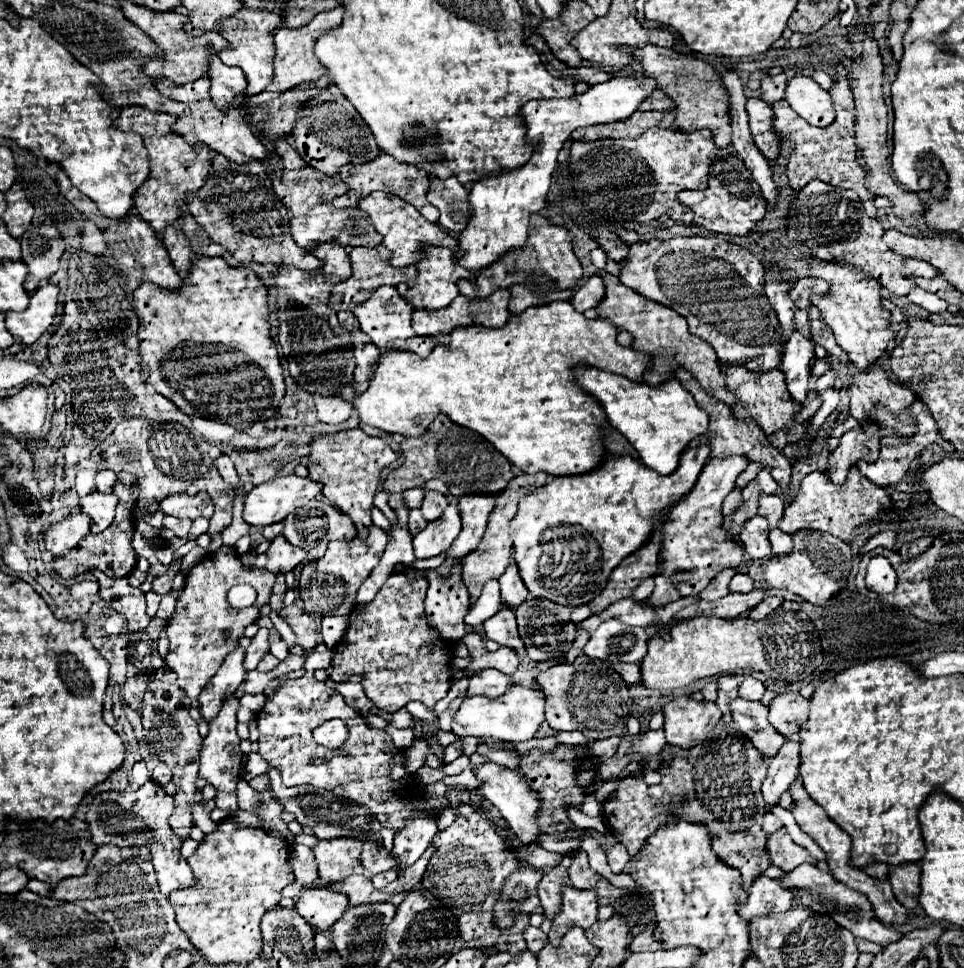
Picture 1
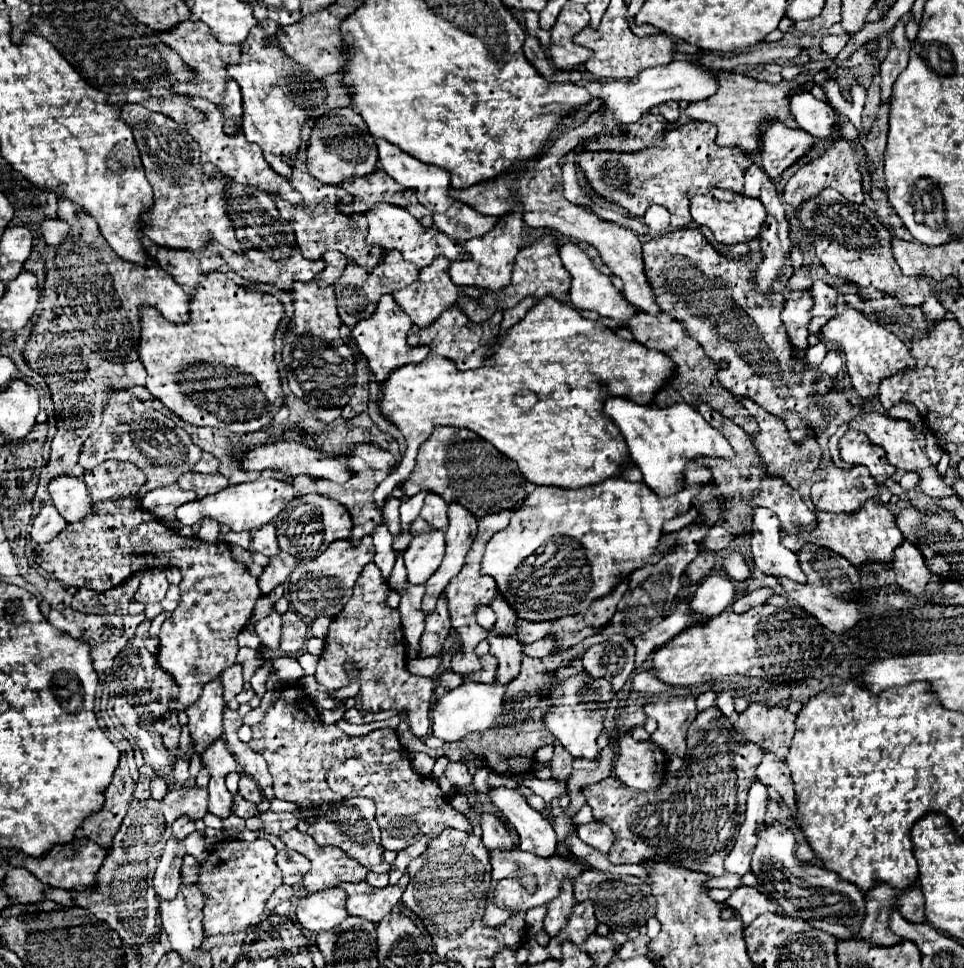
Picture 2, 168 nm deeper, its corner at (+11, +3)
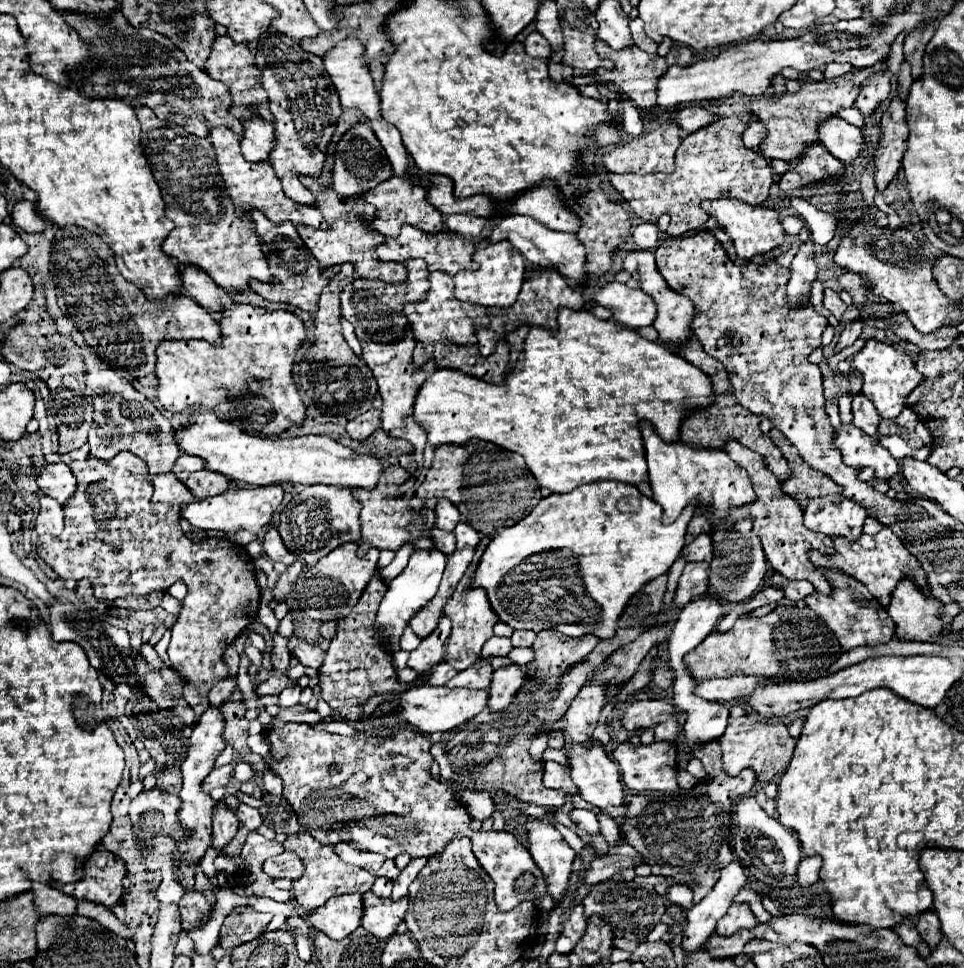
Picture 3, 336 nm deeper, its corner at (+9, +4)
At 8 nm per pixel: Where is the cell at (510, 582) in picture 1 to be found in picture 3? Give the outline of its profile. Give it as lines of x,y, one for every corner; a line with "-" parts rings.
494,636
490,638
484,648
482,648
482,658
488,658
488,656
508,656
508,652
512,650
512,640
510,638
502,638
502,636

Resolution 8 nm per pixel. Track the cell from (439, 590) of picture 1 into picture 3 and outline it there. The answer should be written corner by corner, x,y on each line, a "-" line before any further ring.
442,616
436,630
430,636
422,638
420,646
410,652
408,666
414,668
418,674
428,674
432,670
432,666
436,666
444,660
444,648
446,648
448,636
450,636
450,620
446,620
446,616

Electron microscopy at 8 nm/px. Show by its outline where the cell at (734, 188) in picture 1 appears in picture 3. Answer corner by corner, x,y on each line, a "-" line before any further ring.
720,198
720,200
702,200
702,210
718,222
720,228
730,236
736,254
740,258
752,258
756,254
764,254
772,248
778,248
784,244
784,228
780,224
778,214
768,208
768,206
752,206
740,200
730,200
730,198

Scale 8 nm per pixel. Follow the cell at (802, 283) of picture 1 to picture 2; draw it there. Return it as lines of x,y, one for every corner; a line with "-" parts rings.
814,281
814,287
810,289
810,293
814,299
812,315
824,315
828,318
836,315
836,297
838,297
836,287
826,285
824,281

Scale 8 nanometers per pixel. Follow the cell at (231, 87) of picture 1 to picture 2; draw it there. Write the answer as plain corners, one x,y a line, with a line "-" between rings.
228,79
228,89
224,93
224,103
222,103
222,115
224,115
224,129
226,133
234,133
240,127
240,113
242,113
242,95
240,87
236,85
234,79

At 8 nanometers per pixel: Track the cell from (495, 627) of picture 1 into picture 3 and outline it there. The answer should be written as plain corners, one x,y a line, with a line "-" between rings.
508,664
508,666
494,670
492,684
488,690
490,692
490,710
492,712
504,710
512,702
522,682
524,682
524,672
518,664

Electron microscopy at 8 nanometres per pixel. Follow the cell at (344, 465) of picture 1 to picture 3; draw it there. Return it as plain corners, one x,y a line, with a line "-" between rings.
388,466
384,468
376,488
366,490
366,488
354,488
352,494
354,498
360,502
362,510
360,510
360,544
364,544
366,548
390,548
390,550
398,550
404,542
412,542
414,548
432,548
434,544
428,538
428,530
434,526
434,516
422,516
424,510
396,510
392,506
392,498
396,498
396,488
408,480
408,470
404,470
402,466

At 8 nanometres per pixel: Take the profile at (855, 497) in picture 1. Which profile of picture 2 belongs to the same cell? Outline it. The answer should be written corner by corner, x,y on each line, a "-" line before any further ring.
866,501
862,509
852,515
816,513
816,517
818,517
818,529
812,531
812,537
790,537
782,533
782,543
794,553
798,553
806,543
814,543
834,551
836,555
842,555
854,567
864,567
866,563
886,563
890,567
894,559
894,549
904,541
900,529
894,523
896,521
894,515
884,505
878,505
874,501

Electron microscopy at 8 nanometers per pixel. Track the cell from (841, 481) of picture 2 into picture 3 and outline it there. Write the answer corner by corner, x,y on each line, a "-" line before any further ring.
834,494
824,498
812,498
804,508
804,524
828,536
842,534
856,540
862,534
866,514
868,510
862,504
842,494

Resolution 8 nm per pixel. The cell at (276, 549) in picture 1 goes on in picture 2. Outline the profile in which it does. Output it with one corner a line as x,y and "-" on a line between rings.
278,553
276,557
270,559
272,563
264,569
262,577
258,579
258,585
260,585
260,591
262,595
268,595
270,591
274,591
278,585
282,585
288,575
294,571
294,567
298,565
298,559
292,557
290,553

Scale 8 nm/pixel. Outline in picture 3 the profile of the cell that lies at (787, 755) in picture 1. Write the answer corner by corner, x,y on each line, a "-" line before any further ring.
738,860
720,870
720,878
710,894
688,910
686,936
682,938
684,950
698,948
698,944
704,944
714,934
716,922
726,914
734,896
746,886
746,880
746,870

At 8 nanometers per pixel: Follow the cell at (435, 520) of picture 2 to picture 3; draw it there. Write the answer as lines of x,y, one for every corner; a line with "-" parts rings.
440,498
434,512
436,512
436,528
440,528
444,532
452,532
456,522
460,520
456,506
448,498

